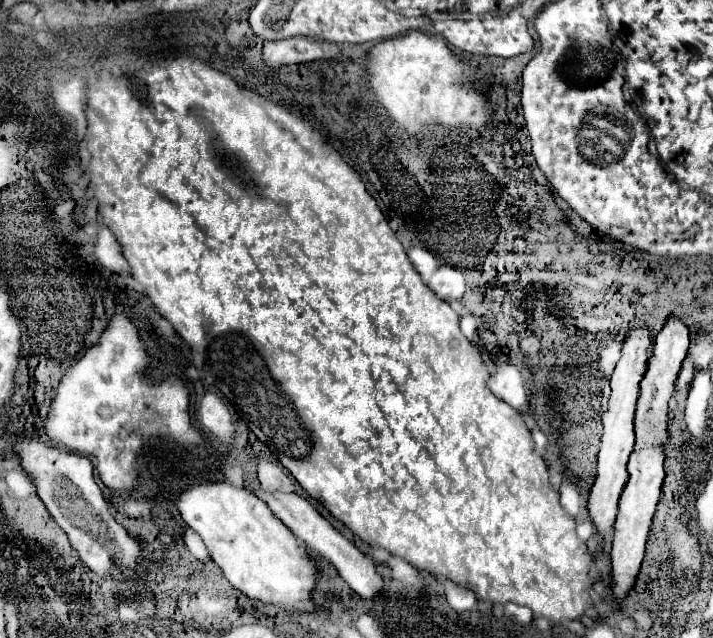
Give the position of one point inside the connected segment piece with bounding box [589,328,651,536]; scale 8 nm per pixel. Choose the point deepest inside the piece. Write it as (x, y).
(617, 441)

